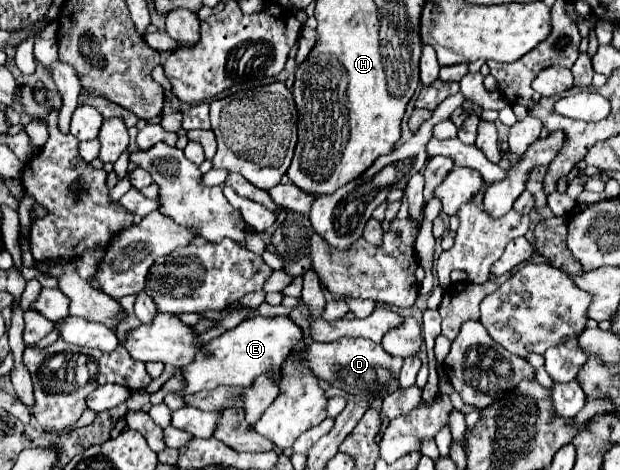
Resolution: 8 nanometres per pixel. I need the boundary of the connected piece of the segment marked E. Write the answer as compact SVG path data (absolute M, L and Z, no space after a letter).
M289 317L247 319L247 321L239 323L235 329L223 333L221 337L205 343L205 347L209 347L209 351L213 351L213 355L209 355L209 359L193 359L193 363L189 363L189 367L185 367L185 371L181 371L183 381L185 381L185 387L181 393L191 395L191 393L201 391L201 387L215 389L217 371L225 371L225 375L229 377L229 383L233 387L249 387L259 377L259 373L267 373L267 371L277 373L281 363L293 349L293 343L297 343L301 339L303 339L301 329Z

